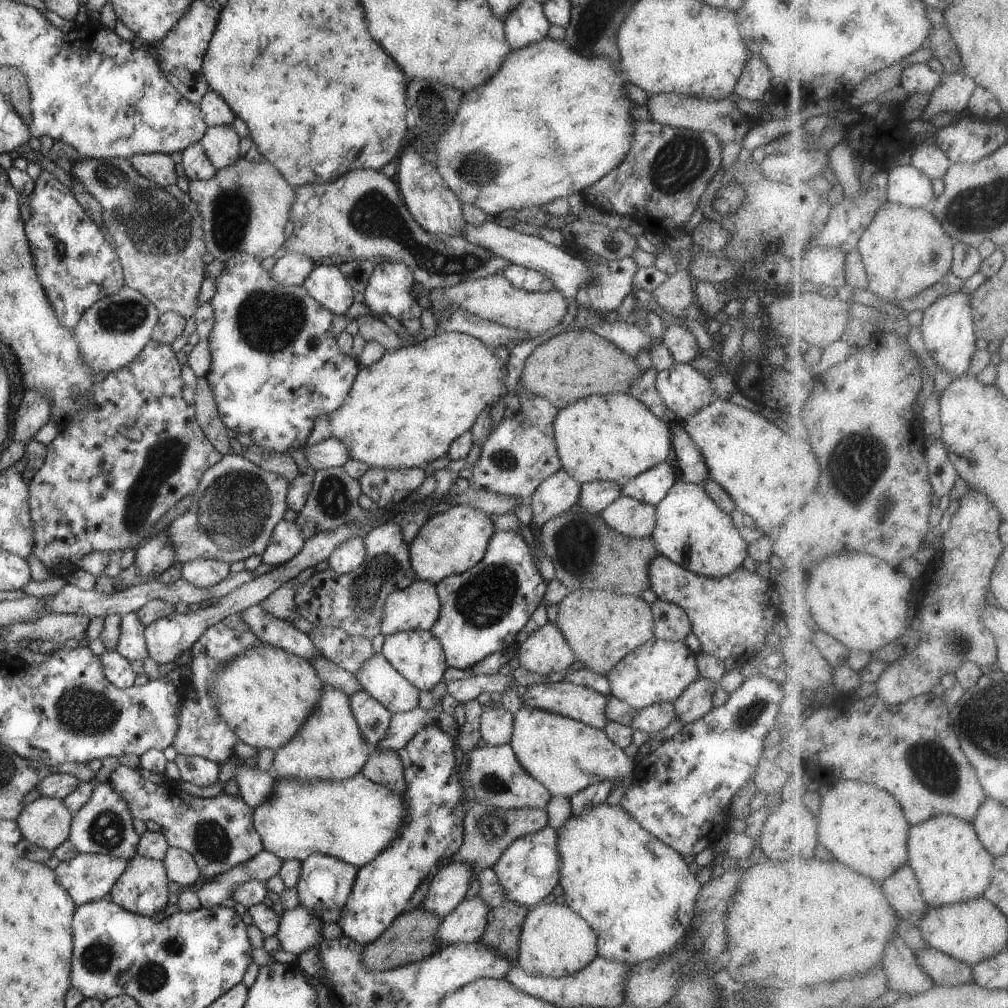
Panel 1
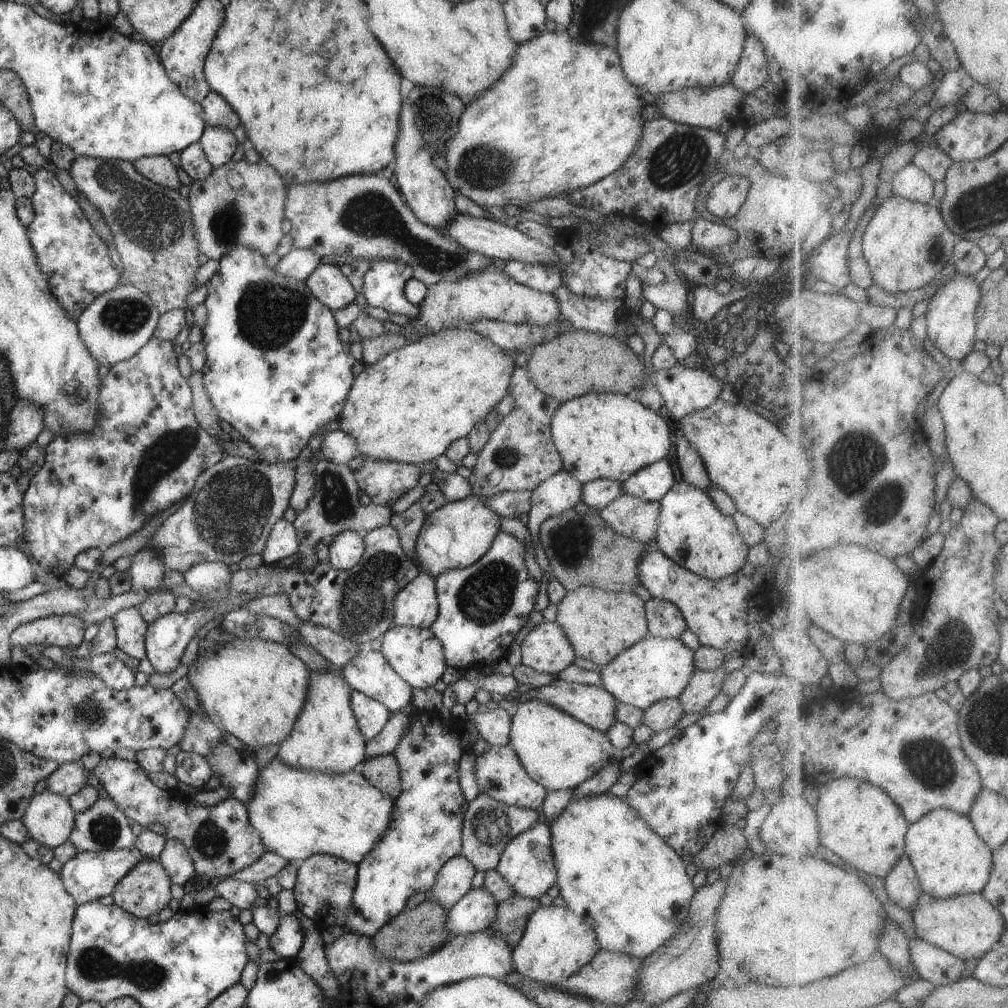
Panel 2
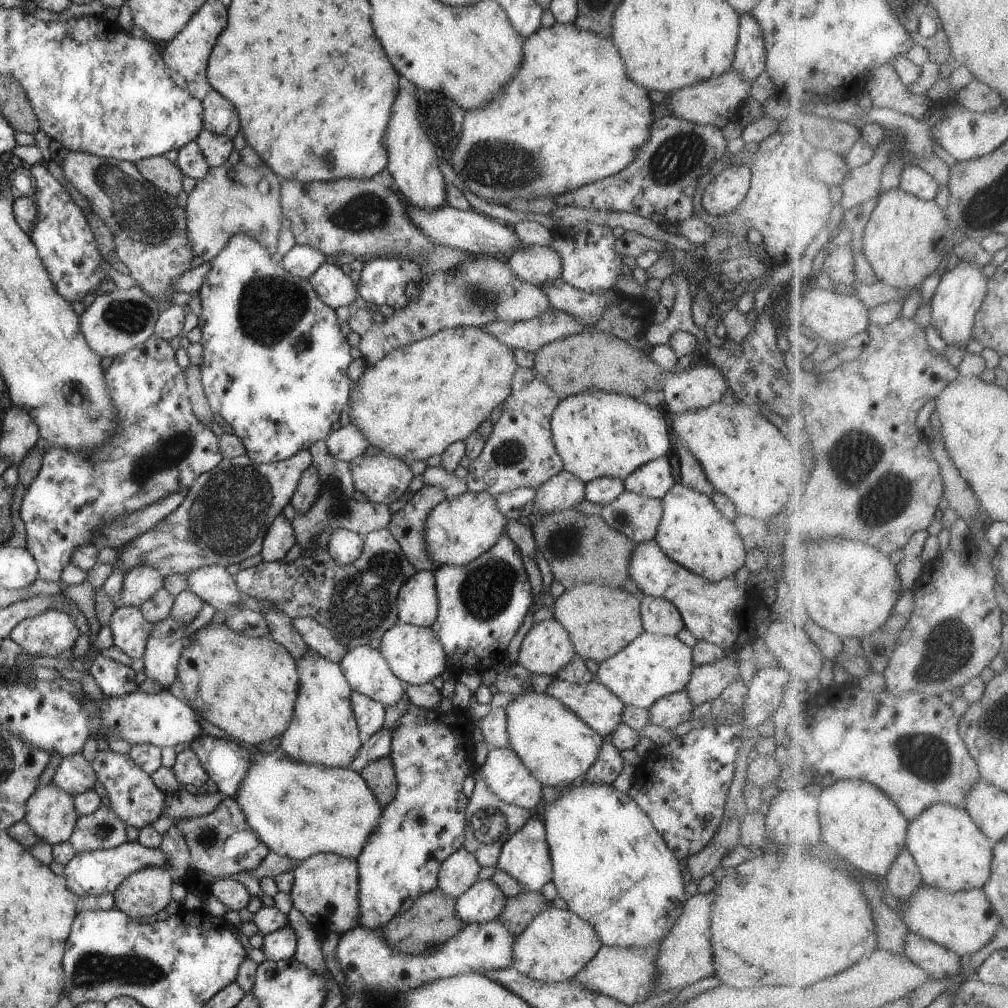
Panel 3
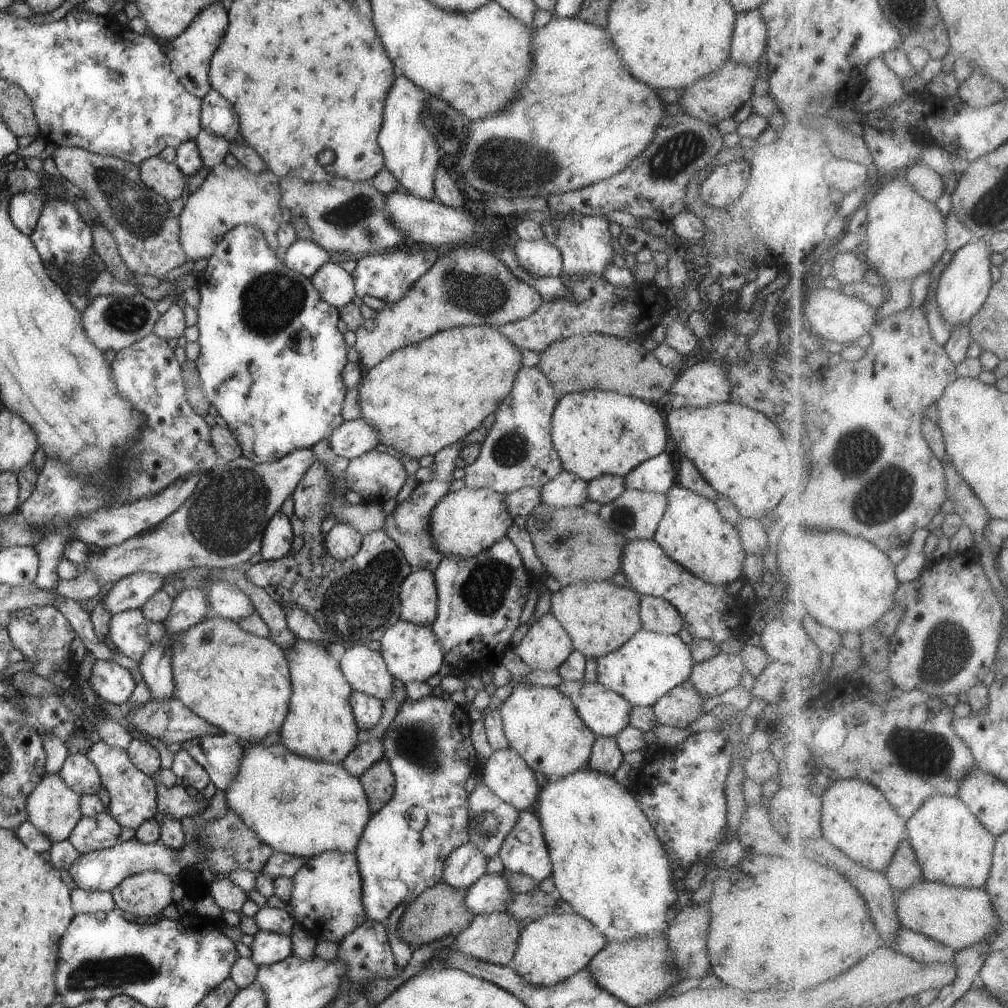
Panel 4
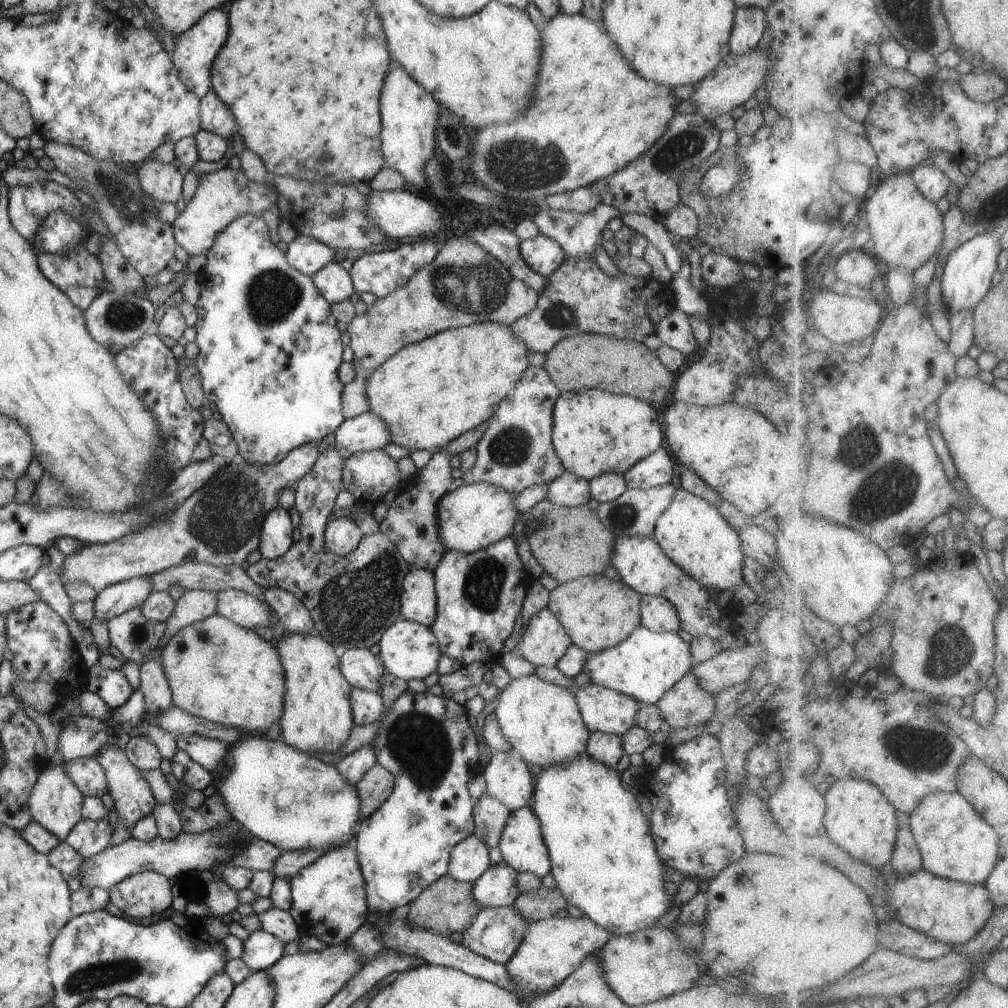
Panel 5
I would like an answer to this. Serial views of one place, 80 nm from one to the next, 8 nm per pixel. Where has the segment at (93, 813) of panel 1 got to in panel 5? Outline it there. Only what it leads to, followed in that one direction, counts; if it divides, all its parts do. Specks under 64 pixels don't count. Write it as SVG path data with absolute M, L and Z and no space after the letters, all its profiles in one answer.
M112 817L98 822L83 819L76 824L75 828L72 828L65 842L72 846L83 859L90 858L110 845L115 829L116 824Z

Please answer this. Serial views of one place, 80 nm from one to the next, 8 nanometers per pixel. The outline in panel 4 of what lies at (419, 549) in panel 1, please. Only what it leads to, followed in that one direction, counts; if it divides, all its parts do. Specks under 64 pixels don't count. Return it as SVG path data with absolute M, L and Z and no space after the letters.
M464 487L458 492L449 492L442 500L434 506L430 514L430 534L436 544L436 550L440 552L442 558L446 556L456 556L456 558L473 558L491 548L500 538L507 536L510 526L514 525L513 517L508 514L508 508L504 504L504 497L492 490L492 488L472 488Z

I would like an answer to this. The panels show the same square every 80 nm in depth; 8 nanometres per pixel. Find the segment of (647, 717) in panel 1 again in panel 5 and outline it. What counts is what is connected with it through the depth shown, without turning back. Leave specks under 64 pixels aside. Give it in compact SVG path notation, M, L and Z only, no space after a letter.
M691 671L674 684L656 706L666 728L696 728L715 719L715 696L700 688Z

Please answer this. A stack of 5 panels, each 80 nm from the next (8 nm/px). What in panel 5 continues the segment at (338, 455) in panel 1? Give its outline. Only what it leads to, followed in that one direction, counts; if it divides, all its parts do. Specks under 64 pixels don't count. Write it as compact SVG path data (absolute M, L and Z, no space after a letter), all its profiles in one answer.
M372 412L344 419L343 424L334 430L334 448L340 450L346 460L360 452L383 450L391 443L390 432L386 424Z

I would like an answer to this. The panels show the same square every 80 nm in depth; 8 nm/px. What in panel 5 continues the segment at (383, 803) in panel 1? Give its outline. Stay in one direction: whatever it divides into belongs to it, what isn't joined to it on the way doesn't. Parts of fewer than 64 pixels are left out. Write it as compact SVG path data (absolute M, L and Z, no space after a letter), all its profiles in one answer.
M262 735L244 736L230 749L224 774L215 778L214 786L224 798L224 805L231 819L242 824L253 836L282 851L300 852L310 848L326 848L329 851L344 847L355 838L361 822L361 801L356 786L341 776L335 765L325 764L318 758L300 752L286 745L281 738L270 740Z

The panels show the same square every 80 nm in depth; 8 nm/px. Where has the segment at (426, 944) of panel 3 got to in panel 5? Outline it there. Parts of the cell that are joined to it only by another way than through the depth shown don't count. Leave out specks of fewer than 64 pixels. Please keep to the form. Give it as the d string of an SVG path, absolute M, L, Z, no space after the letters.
M442 876L410 904L406 922L414 928L422 928L444 937L450 937L455 932L464 932L472 925L476 914L481 910L481 907L472 900L472 888L473 884L470 882L456 882L452 876Z

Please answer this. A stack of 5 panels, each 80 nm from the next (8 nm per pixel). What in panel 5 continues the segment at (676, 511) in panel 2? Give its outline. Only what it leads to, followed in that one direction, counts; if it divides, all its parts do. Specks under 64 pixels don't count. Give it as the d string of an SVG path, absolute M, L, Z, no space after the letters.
M679 488L672 496L670 507L658 518L652 538L673 564L680 566L681 570L706 588L722 593L725 590L737 592L738 588L744 587L742 566L746 557L741 550L739 534L729 526L714 504Z

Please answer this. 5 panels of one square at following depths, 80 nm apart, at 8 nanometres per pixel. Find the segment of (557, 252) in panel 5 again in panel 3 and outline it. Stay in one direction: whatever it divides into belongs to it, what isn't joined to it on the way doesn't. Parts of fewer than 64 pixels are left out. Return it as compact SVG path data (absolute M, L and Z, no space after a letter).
M550 245L520 247L506 261L518 279L540 288L561 278L561 258Z

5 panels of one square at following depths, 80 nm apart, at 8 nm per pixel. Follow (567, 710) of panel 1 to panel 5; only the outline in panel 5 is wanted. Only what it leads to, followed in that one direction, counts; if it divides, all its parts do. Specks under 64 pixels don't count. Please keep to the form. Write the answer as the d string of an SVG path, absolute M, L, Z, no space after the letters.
M573 680L568 692L572 692L584 725L590 733L604 732L604 734L622 737L626 732L630 731L630 728L636 725L636 714L642 704L638 700L630 698L630 696L593 683L580 686Z

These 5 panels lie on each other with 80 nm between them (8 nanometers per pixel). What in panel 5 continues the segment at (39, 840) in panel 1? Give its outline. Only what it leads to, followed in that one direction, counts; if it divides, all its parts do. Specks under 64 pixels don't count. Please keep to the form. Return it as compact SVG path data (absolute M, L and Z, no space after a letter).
M48 764L44 768L44 772L40 772L40 776L38 776L38 780L30 794L28 810L32 821L40 824L44 830L58 838L58 840L65 841L72 828L75 828L80 820L83 820L81 809L84 800L85 798L80 790L70 780L70 776L66 776L64 764L58 764L58 766Z

